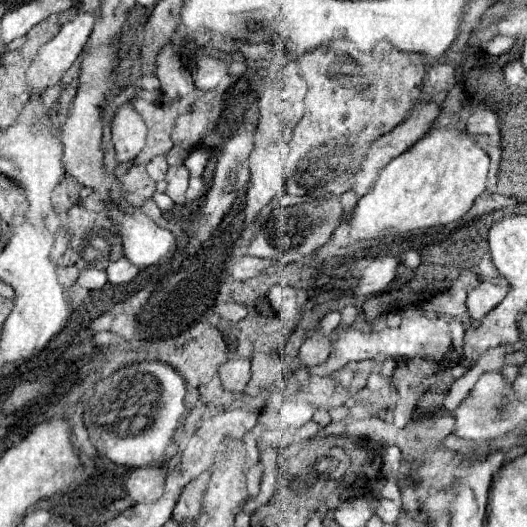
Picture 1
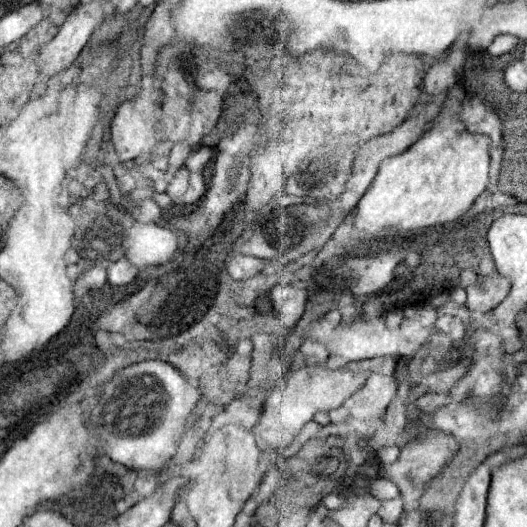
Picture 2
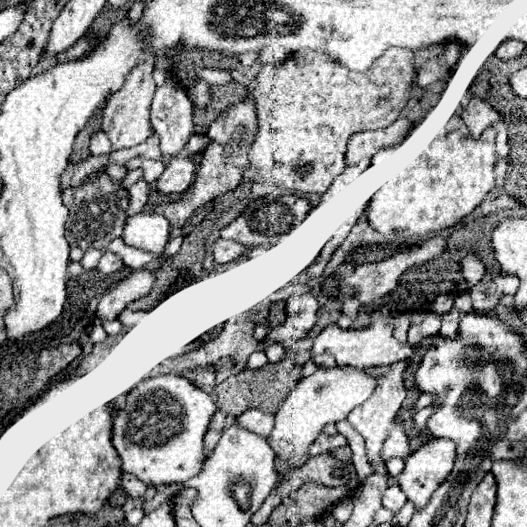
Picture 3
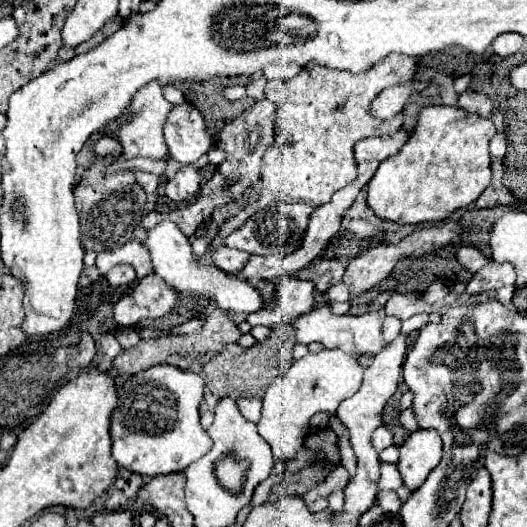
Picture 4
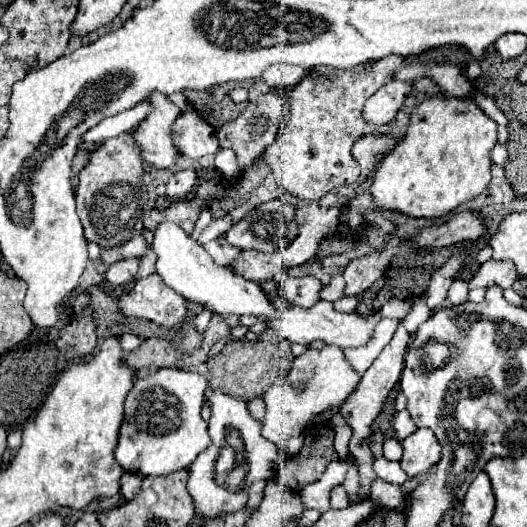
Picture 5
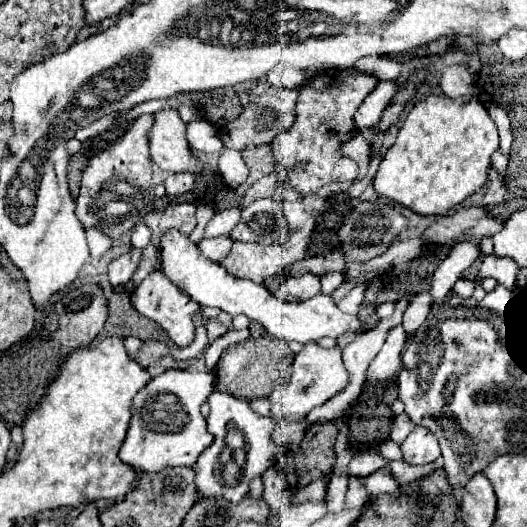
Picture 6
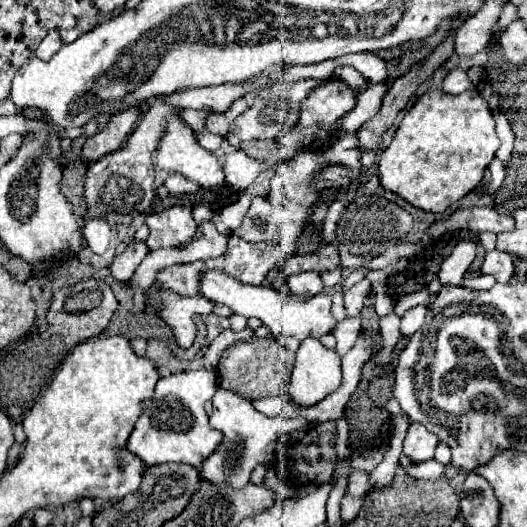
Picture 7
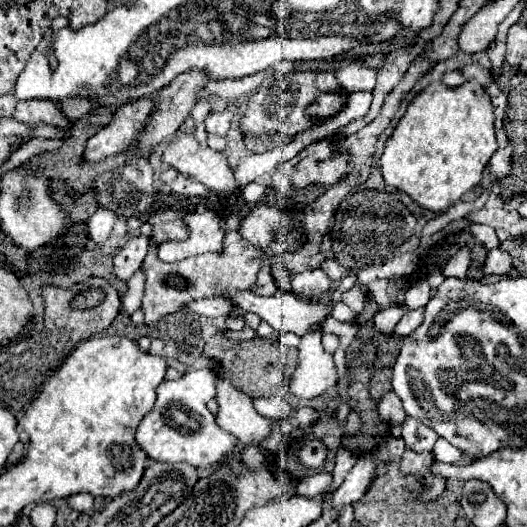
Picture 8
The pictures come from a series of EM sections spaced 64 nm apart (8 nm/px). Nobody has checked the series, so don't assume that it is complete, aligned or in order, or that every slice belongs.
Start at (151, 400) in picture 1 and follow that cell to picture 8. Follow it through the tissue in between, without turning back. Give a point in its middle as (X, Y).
(181, 428)

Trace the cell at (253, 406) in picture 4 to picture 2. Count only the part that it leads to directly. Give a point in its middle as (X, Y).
(238, 414)

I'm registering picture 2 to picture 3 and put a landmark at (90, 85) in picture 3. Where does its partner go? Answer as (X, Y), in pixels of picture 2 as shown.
(98, 93)

